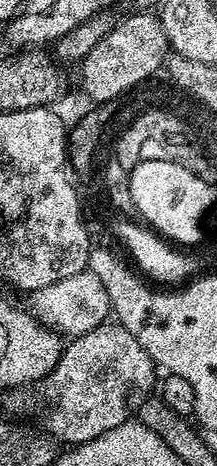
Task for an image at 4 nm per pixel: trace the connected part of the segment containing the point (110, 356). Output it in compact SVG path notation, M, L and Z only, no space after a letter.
M119 324L96 326L90 332L86 332L82 336L71 339L71 341L69 341L67 345L61 349L58 364L54 367L51 374L49 374L46 379L46 387L48 386L48 407L44 410L44 418L48 421L49 428L52 429L52 431L50 431L51 437L60 444L63 444L63 442L68 442L64 444L79 444L82 442L89 442L98 436L102 436L102 432L110 432L110 428L118 428L118 424L129 421L129 419L133 417L134 402L132 406L132 398L137 397L136 399L139 399L141 396L147 395L149 391L151 391L148 389L150 389L152 385L153 389L153 387L157 385L157 382L158 367L156 363L153 362L151 356L149 356L146 352L146 348L142 348L142 344L138 344L138 340L134 340L134 336L130 336L130 332L128 332L124 326Z

